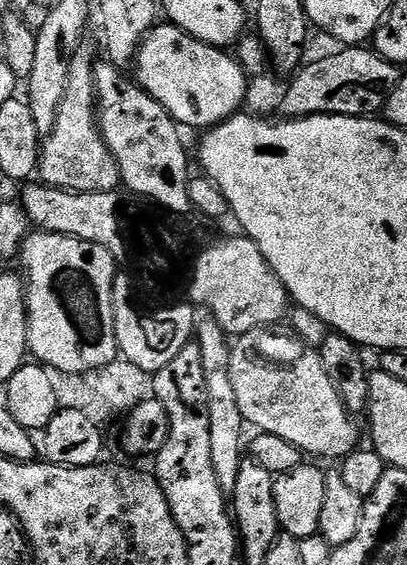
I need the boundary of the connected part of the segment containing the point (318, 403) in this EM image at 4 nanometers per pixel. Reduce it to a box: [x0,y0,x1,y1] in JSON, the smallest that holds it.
[231,329,358,460]

